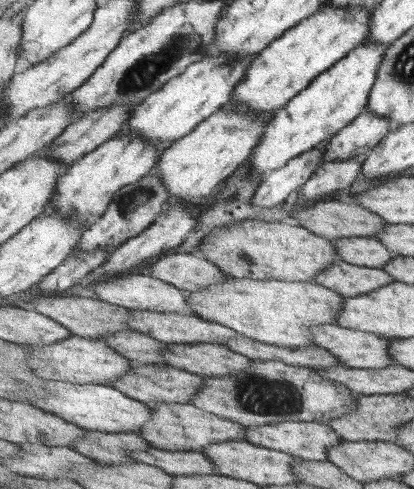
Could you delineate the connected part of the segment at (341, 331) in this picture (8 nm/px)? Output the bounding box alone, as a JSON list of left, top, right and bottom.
[310,323,394,369]

